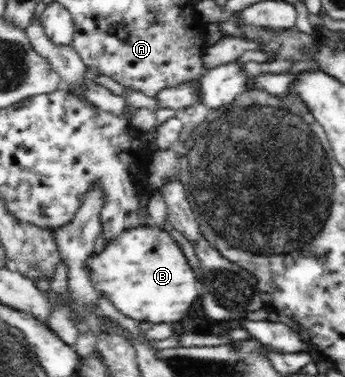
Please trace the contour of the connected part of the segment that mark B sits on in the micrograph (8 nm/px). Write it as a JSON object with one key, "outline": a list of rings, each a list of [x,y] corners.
{"outline":[[[156,226],[139,227],[123,233],[118,240],[107,245],[102,253],[93,254],[90,267],[100,292],[105,294],[123,315],[135,321],[172,323],[181,320],[201,291],[197,288],[200,284],[197,284],[196,274],[193,274],[181,246],[171,234]]]}

